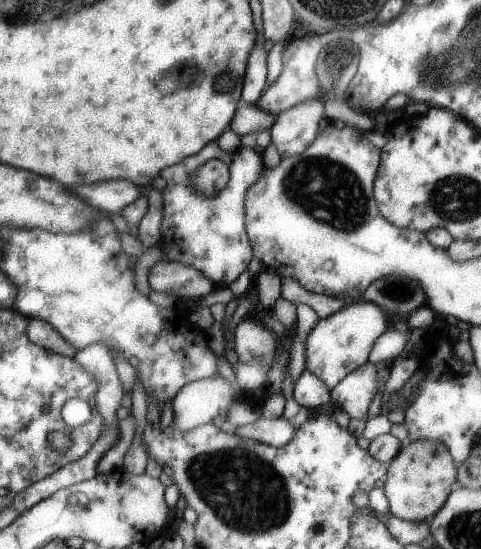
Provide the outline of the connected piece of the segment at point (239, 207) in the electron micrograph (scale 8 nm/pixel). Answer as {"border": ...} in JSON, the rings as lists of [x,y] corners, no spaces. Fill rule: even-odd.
{"border":[[[217,140],[204,146],[198,153],[186,157],[182,162],[169,166],[159,174],[166,180],[163,189],[163,221],[161,224],[161,240],[158,242],[164,252],[162,261],[179,262],[197,268],[204,276],[207,276],[215,284],[216,288],[227,287],[232,280],[236,280],[248,266],[248,260],[252,258],[252,245],[246,236],[247,226],[244,226],[244,194],[262,176],[262,158],[252,152],[250,147],[240,147],[237,151],[226,152],[220,148]],[[212,159],[220,159],[229,166],[230,180],[228,184],[215,196],[209,197],[196,192],[190,185],[190,177],[205,162]]]}

